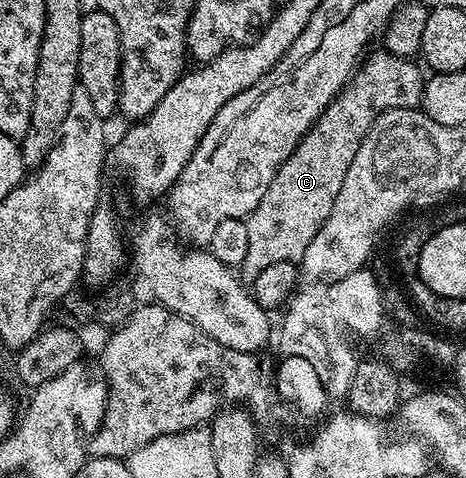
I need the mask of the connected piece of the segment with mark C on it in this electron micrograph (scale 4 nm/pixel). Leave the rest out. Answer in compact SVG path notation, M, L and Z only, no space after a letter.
M380 51L369 57L356 68L346 87L315 120L315 125L304 135L299 146L289 155L289 159L285 159L283 166L275 170L273 183L269 183L261 203L257 203L255 210L246 217L249 251L245 251L245 259L241 266L241 277L244 282L253 283L257 275L261 275L265 267L269 267L269 263L302 262L305 247L313 243L313 235L317 235L325 219L329 219L329 211L333 211L333 199L337 199L337 191L341 191L341 183L345 183L345 171L349 171L349 163L353 163L355 149L361 147L375 118L386 109L413 109L422 102L425 73L422 68L419 70L415 66L416 62L412 58L398 57L386 51Z

